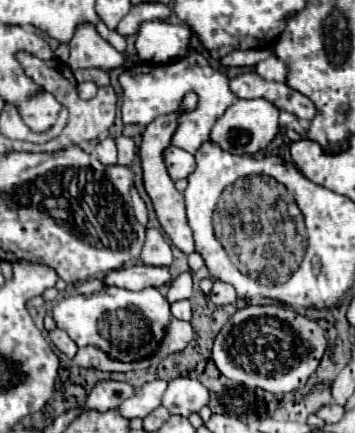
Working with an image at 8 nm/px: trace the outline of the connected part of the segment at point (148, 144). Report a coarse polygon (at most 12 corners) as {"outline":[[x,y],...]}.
{"outline":[[179,113],[159,115],[143,133],[145,189],[173,245],[195,251],[183,193],[163,151]]}

